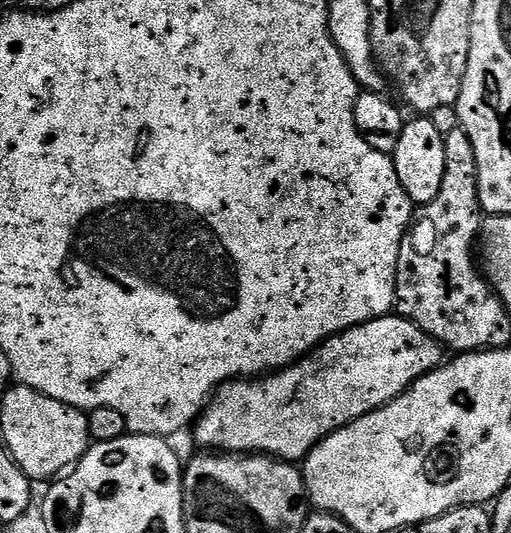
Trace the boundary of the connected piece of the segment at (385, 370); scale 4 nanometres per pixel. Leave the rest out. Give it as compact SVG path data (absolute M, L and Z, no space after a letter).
M389 314L368 320L330 337L286 368L263 378L241 378L221 384L194 421L196 440L204 447L201 449L215 450L220 454L259 454L285 462L303 461L331 432L386 406L402 395L415 380L440 367L444 355L445 349L437 340L406 318Z

